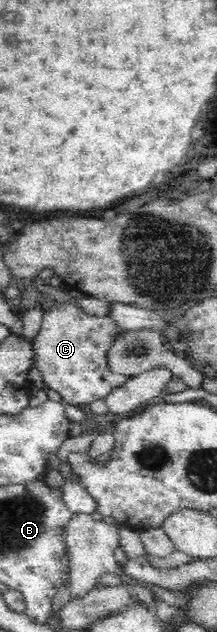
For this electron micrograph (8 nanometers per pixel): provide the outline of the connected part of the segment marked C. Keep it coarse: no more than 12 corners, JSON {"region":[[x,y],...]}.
{"region":[[75,302],[45,310],[34,366],[65,404],[129,379],[107,365],[121,331]]}

